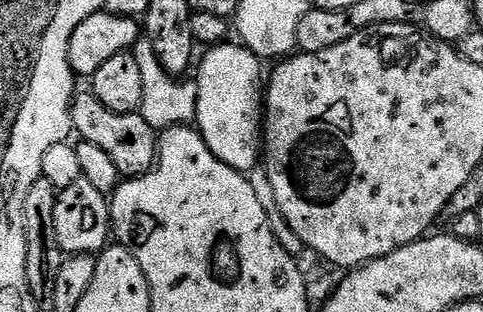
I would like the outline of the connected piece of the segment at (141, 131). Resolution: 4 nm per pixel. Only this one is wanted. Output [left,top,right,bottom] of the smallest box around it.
[72,90,158,178]

